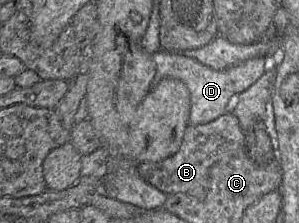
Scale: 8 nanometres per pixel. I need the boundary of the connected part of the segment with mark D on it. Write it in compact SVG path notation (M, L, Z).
M159 51L153 54L156 74L152 88L164 78L175 78L182 81L190 92L190 125L207 124L231 109L232 101L243 91L253 85L269 68L269 58L257 57L224 70L214 70L199 61L181 53Z

